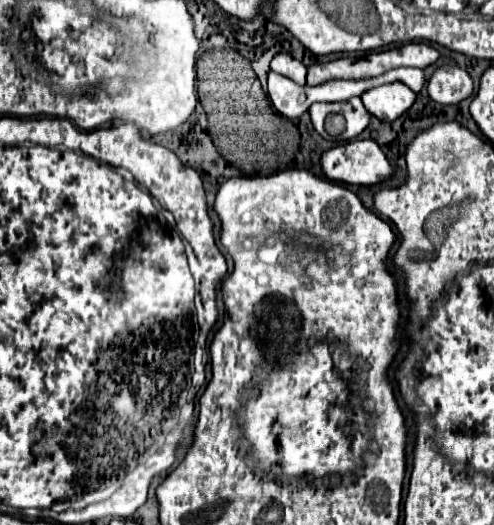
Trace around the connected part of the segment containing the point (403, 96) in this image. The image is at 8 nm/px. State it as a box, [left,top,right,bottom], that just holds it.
[360,82,416,122]

